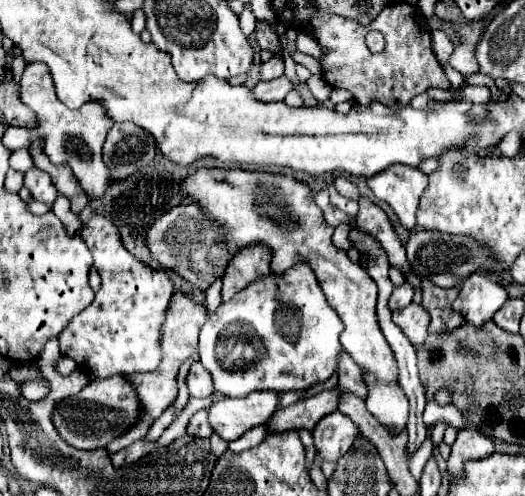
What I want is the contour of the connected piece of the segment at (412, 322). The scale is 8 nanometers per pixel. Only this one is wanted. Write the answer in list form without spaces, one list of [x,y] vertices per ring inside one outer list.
[[[410,303],[404,309],[392,311],[392,321],[396,321],[396,325],[402,329],[402,333],[408,337],[408,341],[412,341],[414,347],[424,345],[424,341],[428,337],[426,331],[428,331],[430,317],[422,305]]]

